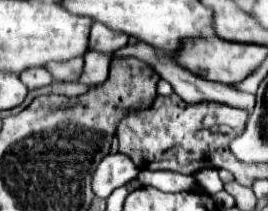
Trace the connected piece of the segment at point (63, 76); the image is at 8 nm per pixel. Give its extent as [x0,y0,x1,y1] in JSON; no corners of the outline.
[46,58,84,82]

